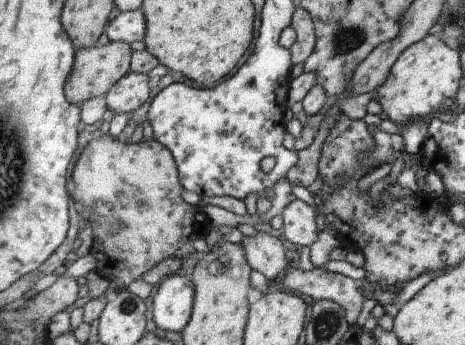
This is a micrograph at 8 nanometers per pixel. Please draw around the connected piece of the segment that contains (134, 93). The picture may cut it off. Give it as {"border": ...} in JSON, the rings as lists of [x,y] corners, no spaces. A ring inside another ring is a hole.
{"border":[[[128,72],[106,94],[110,112],[128,114],[142,108],[150,98],[150,76],[147,73]]]}

